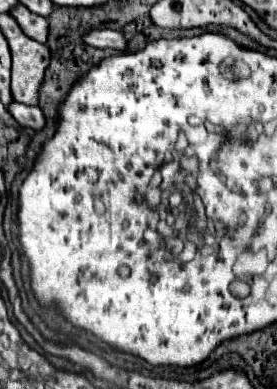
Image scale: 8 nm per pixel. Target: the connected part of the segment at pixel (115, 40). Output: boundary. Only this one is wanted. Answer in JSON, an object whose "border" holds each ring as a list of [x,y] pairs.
{"border":[[[89,30],[87,34],[83,34],[83,42],[87,46],[93,46],[93,48],[117,48],[117,50],[123,50],[127,40],[125,40],[123,32],[115,32],[115,30]]]}

